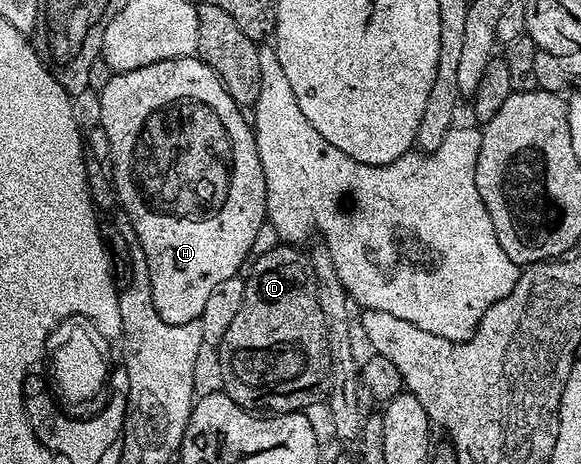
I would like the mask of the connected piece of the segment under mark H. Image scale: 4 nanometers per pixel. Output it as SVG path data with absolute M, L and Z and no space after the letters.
M198 56L193 57L178 57L177 59L165 59L161 63L149 63L149 67L137 67L133 71L125 71L124 73L112 72L109 83L105 83L103 89L98 90L97 97L99 97L99 117L97 117L98 124L102 125L105 135L109 135L109 147L111 148L111 160L109 162L109 173L113 178L115 187L115 196L118 204L125 212L126 220L133 223L133 231L137 231L137 239L141 243L141 247L145 251L145 259L149 267L149 283L151 284L151 298L153 299L153 307L157 307L157 315L161 315L161 319L165 319L165 323L173 323L180 325L181 323L189 323L190 321L198 321L201 311L205 311L205 303L209 300L209 294L213 292L213 287L217 287L217 283L222 283L224 279L230 277L240 276L243 264L248 264L249 258L252 256L251 248L255 245L255 240L259 237L259 232L262 231L263 225L265 229L265 222L267 221L267 184L265 183L265 171L261 167L261 159L257 151L257 143L255 142L255 130L252 122L243 118L244 110L239 104L232 99L229 91L225 91L225 87L221 83L219 76L210 69L204 61L200 61Z

